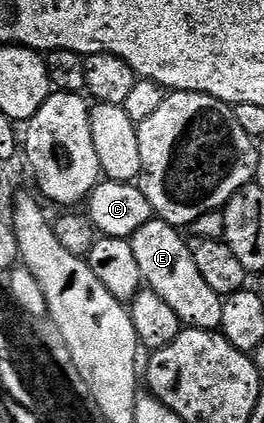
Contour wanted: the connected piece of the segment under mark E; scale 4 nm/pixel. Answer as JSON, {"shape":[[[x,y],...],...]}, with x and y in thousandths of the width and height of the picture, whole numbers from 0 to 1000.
{"shape":[[[568,520],[519,537],[492,565],[508,615],[557,683],[602,700],[682,752],[727,775],[803,780],[830,768],[837,707],[765,662],[727,615],[716,574],[682,565],[686,546],[640,525]]]}

